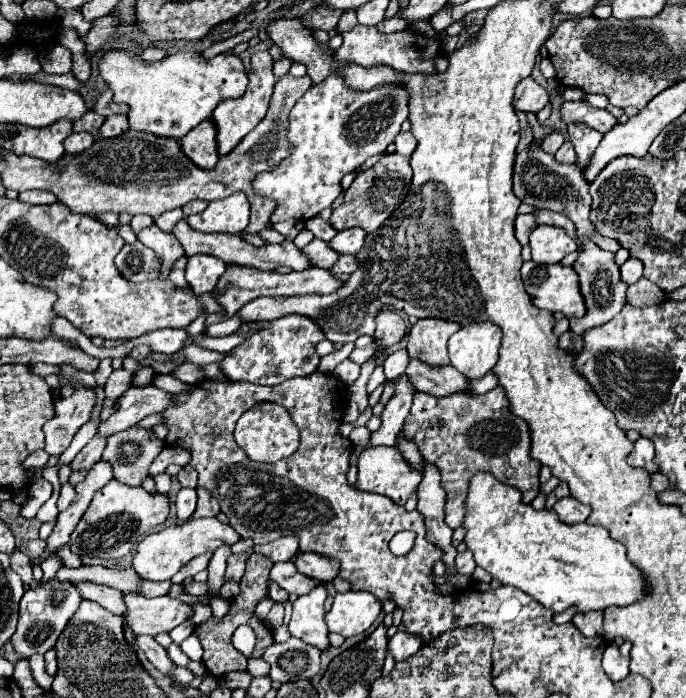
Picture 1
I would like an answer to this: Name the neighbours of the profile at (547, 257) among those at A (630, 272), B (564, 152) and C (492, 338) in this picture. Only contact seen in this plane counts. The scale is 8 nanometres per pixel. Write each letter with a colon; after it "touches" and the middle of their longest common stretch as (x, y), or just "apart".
A: apart
B: apart
C: apart

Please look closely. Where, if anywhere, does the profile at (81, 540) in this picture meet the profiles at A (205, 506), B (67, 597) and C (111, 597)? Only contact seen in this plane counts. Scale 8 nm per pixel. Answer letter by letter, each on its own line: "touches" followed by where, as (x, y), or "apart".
A: apart
B: apart
C: apart

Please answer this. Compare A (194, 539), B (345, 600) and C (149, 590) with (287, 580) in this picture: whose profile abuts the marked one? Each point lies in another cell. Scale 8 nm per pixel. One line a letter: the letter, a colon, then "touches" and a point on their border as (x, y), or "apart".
A: apart
B: apart
C: apart

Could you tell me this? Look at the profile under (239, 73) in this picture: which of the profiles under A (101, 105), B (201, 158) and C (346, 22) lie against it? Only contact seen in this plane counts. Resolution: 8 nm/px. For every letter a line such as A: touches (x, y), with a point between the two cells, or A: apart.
A: touches (117, 102)
B: touches (194, 127)
C: apart

